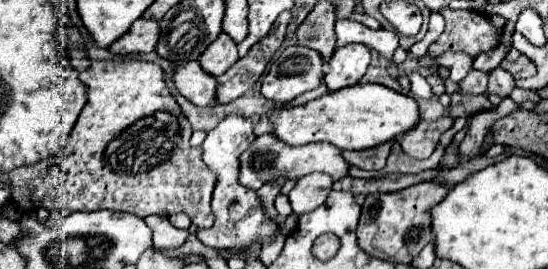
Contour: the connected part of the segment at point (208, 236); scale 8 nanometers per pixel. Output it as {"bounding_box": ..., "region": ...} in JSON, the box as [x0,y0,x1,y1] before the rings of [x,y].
{"bounding_box":[196,113,278,249],"region":[[[230,113],[224,117],[212,131],[208,131],[202,149],[204,149],[204,163],[218,175],[218,183],[212,195],[212,211],[216,215],[216,223],[210,229],[198,229],[196,237],[214,249],[248,249],[254,243],[260,243],[264,237],[272,235],[278,223],[264,219],[264,207],[260,205],[256,191],[240,187],[238,183],[238,157],[240,153],[252,143],[256,135],[252,133],[252,119],[240,117],[238,113]]]}

